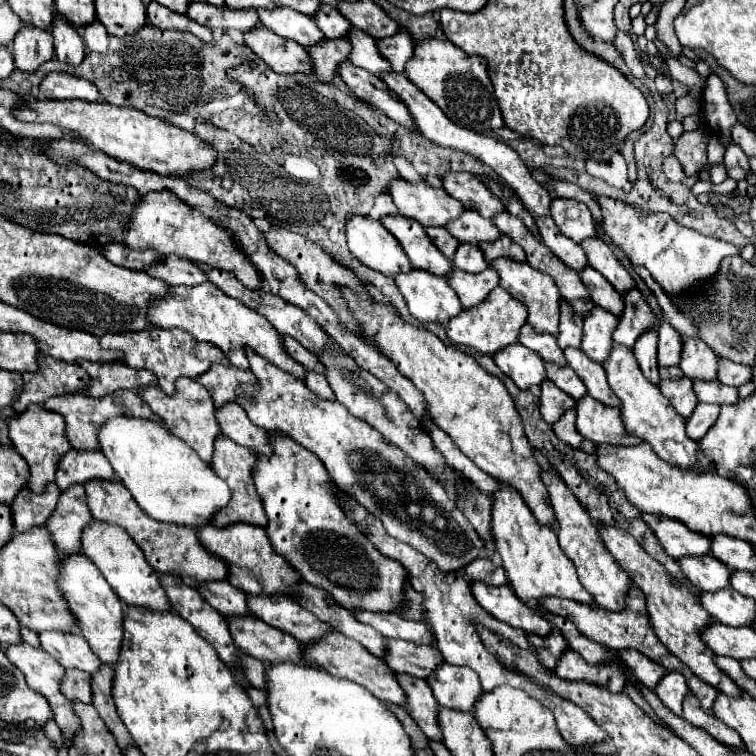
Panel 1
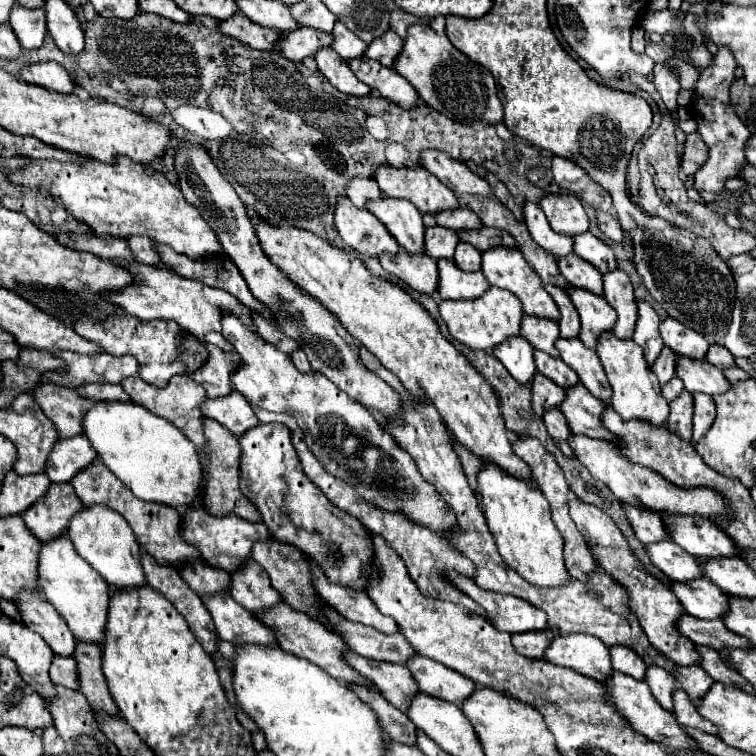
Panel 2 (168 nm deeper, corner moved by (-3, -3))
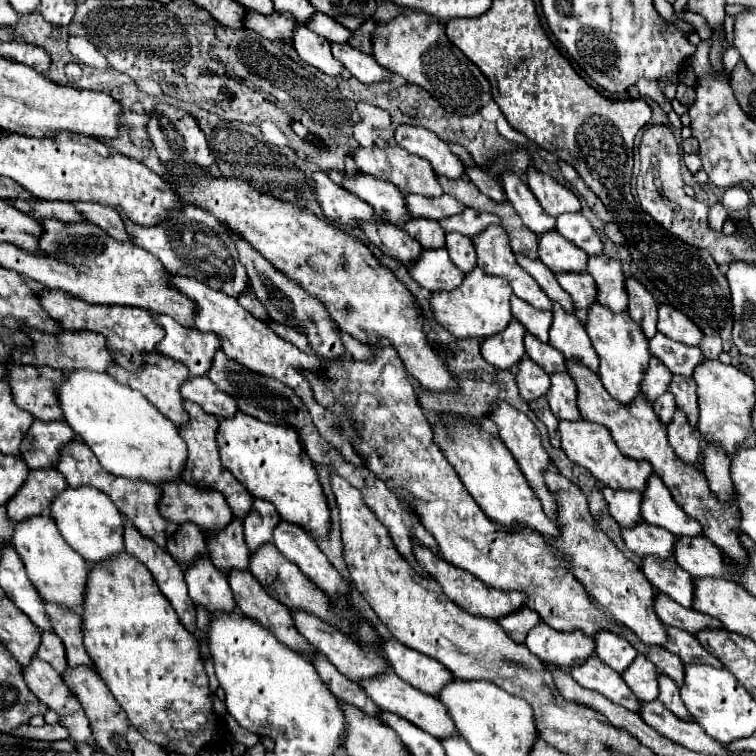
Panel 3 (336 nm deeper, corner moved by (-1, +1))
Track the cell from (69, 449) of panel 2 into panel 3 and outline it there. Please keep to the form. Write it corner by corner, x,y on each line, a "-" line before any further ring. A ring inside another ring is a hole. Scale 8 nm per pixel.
34,420
24,444
20,444
20,452
28,468
56,468
60,460
60,448
68,444
68,440
76,440
76,434
66,422
42,422

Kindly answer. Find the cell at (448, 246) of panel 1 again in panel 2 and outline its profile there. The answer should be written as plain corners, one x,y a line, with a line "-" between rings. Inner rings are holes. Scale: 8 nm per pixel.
428,226
426,228
426,254
440,260
440,258
452,258
454,248
458,244
456,232
450,232
442,226

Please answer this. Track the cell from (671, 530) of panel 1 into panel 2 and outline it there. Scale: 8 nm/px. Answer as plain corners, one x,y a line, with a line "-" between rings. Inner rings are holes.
622,504
624,514
642,544
654,544
658,540
668,540
668,532
662,524
660,512
650,512
648,508
634,508
632,504

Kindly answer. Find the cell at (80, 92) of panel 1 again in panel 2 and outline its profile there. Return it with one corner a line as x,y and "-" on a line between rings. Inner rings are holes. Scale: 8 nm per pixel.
52,60
22,66
20,68
20,76
26,82
38,84
38,86
42,86
46,90
60,92
60,94
70,94
72,88
74,88
74,82
68,76
68,72
62,66
58,66
56,62
52,62

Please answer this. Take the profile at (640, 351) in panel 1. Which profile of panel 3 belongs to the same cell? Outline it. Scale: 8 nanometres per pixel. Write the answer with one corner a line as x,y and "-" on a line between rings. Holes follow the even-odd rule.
634,278
626,280
626,290
628,290
628,314
630,318
640,324
642,332
646,338
652,338
656,330
656,320
658,320
658,304
652,298
652,294

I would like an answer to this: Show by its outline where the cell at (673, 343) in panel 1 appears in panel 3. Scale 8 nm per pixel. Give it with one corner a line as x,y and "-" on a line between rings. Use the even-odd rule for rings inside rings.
652,356
648,372
644,376
644,394
648,396
648,400
654,402
658,396
662,396
668,390
670,382
672,372
668,372
668,368
664,368
664,364
656,356

